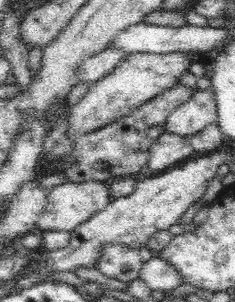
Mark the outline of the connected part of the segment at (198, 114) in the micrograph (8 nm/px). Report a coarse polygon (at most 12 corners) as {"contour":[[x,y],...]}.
{"contour":[[211,89],[169,113],[164,132],[190,137],[216,122]]}

